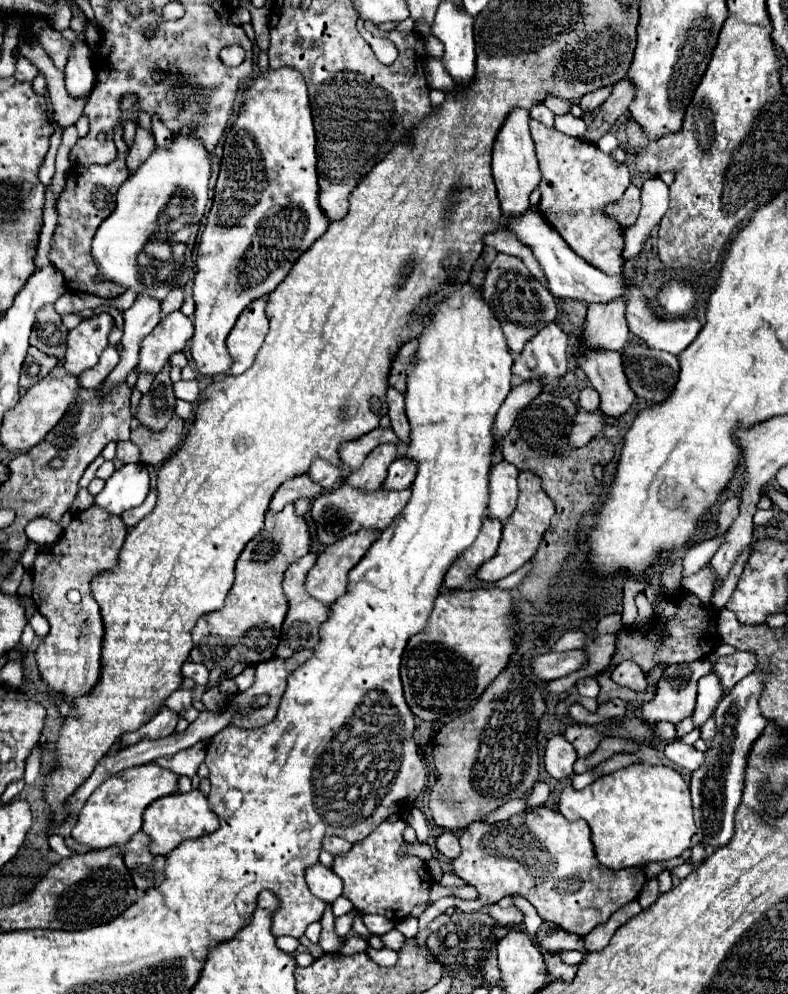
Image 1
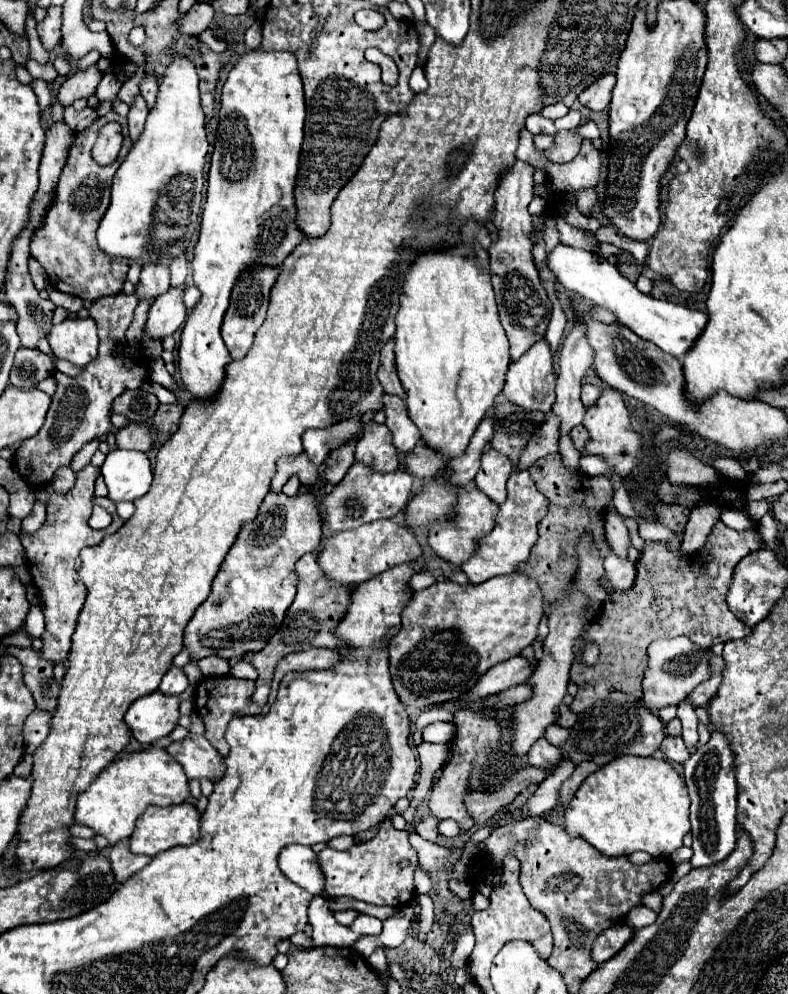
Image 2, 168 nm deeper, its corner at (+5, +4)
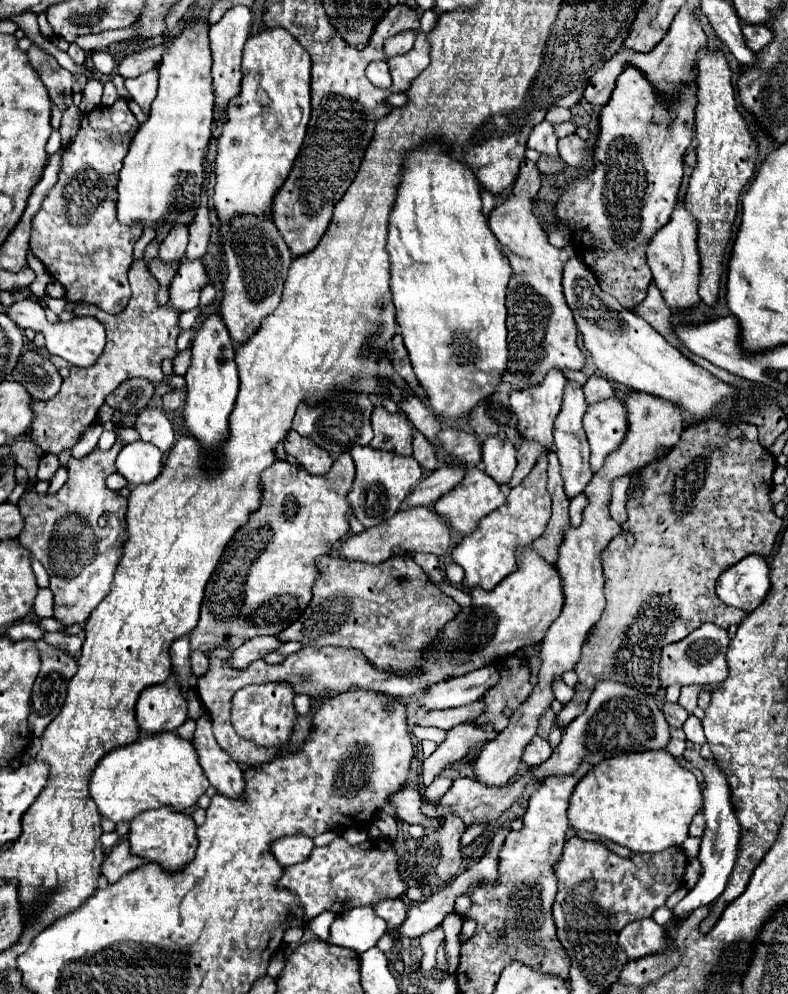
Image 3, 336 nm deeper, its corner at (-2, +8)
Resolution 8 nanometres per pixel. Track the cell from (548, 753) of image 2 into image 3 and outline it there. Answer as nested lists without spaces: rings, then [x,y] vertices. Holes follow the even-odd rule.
[[[535,736],[523,750],[523,756],[521,756],[521,762],[527,766],[527,768],[535,768],[539,764],[543,764],[547,758],[551,756],[551,746],[547,740]]]

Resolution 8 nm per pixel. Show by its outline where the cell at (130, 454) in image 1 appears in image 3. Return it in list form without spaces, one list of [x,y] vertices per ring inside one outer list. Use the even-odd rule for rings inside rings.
[[[161,406],[143,408],[137,416],[135,430],[141,434],[141,440],[155,444],[161,452],[167,452],[175,442],[175,432],[171,432],[171,422]]]

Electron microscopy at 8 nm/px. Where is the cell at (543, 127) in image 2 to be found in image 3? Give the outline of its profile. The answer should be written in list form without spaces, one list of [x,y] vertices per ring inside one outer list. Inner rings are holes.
[[[543,120],[541,124],[537,124],[533,128],[527,146],[537,150],[539,154],[547,154],[547,156],[559,158],[559,154],[557,154],[557,136],[553,132],[553,126],[547,120]]]

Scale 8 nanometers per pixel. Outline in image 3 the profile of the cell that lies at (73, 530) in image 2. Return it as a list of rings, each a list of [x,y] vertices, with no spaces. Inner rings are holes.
[[[117,438],[113,448],[107,452],[95,448],[83,458],[71,458],[69,460],[69,480],[61,486],[59,492],[41,496],[33,488],[33,490],[25,492],[19,500],[19,510],[23,512],[23,518],[25,518],[25,528],[19,534],[19,544],[27,546],[33,560],[39,560],[43,564],[43,568],[47,570],[49,590],[53,592],[53,602],[55,602],[55,618],[59,622],[63,622],[65,626],[83,624],[87,620],[87,616],[91,614],[91,610],[107,596],[107,592],[111,588],[113,572],[123,554],[123,544],[127,540],[127,522],[125,522],[127,498],[123,498],[115,490],[109,490],[105,484],[107,476],[117,472],[115,458],[123,446],[125,446],[125,442]],[[101,514],[107,514],[105,526],[97,524]]]

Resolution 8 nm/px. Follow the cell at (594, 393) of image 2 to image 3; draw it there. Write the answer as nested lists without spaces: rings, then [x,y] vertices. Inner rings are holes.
[[[595,374],[589,376],[587,384],[583,386],[583,392],[585,392],[587,404],[601,402],[601,400],[605,400],[605,398],[609,398],[609,396],[615,396],[615,390],[613,390],[613,386],[609,384],[609,380],[603,378],[603,376],[595,376]]]

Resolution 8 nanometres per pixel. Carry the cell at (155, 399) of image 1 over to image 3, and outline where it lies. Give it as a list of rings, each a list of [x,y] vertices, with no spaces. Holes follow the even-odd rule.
[[[127,378],[111,396],[105,398],[105,404],[109,404],[119,414],[137,414],[151,402],[153,392],[155,388],[149,380]]]

